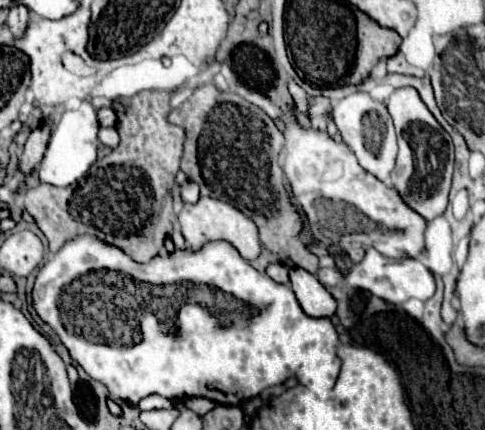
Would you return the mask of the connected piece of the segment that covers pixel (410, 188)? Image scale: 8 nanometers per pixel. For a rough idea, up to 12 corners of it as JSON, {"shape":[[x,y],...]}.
{"shape":[[411,86],[389,96],[389,184],[427,222],[445,212],[453,142]]}

